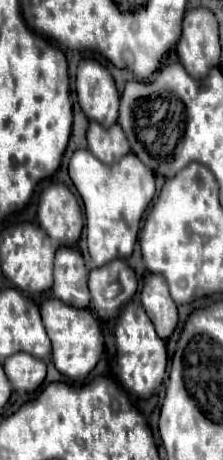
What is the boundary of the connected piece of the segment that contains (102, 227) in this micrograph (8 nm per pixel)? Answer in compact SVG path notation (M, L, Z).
M88 149L76 151L72 155L68 173L84 201L88 249L94 265L102 267L114 259L130 257L136 243L142 213L146 211L148 203L156 193L154 173L146 169L146 165L142 165L142 161L134 157L134 153L122 157L122 161L118 161L116 165L102 165L102 161L98 161Z

